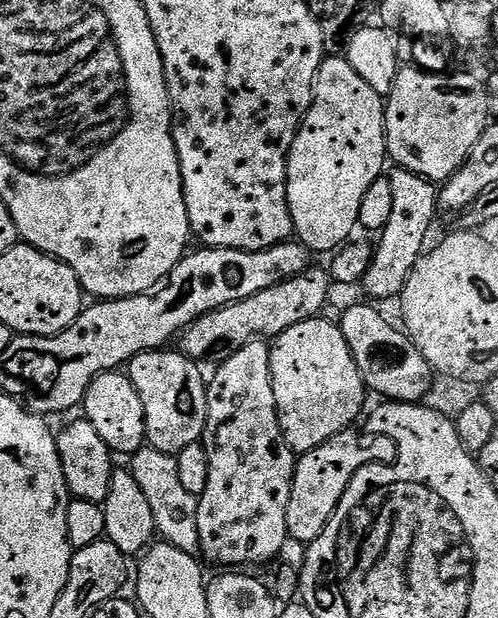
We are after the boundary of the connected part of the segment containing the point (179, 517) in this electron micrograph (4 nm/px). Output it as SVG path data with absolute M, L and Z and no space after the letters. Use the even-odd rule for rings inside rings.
M145 445L138 452L132 454L130 461L129 471L137 479L141 491L145 494L145 499L149 502L149 507L153 510L158 534L166 541L166 544L177 547L187 555L199 557L201 555L200 535L197 534L199 501L182 486L174 454L157 451Z

